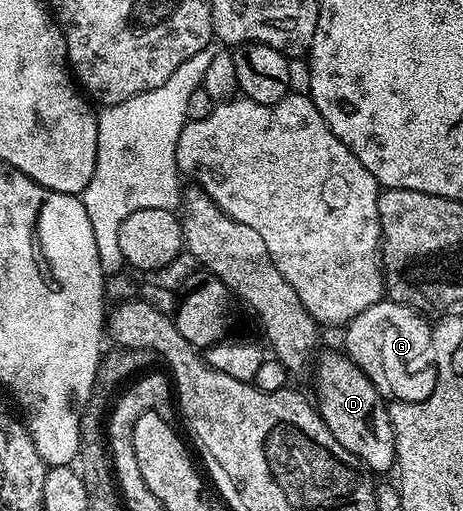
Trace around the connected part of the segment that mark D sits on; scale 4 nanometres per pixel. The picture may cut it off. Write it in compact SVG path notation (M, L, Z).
M345 353L322 354L316 358L314 370L314 390L318 393L316 397L316 409L318 415L328 424L332 436L352 452L362 462L367 470L375 475L382 474L385 470L393 471L396 466L394 457L394 433L392 432L392 420L388 409L387 399L383 398L382 393L372 384L372 380L361 368L350 359Z

